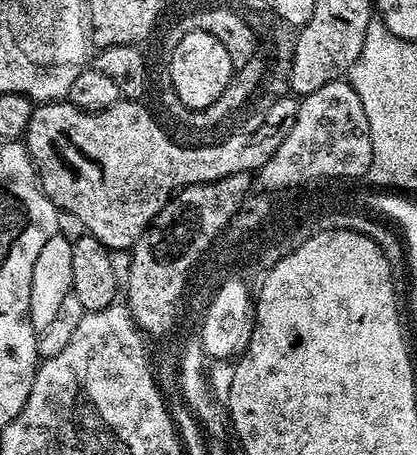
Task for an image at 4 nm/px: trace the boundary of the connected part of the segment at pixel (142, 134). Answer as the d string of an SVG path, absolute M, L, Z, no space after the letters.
M287 94L271 106L262 117L262 124L252 134L237 136L225 148L210 151L179 151L167 143L162 132L152 122L152 114L141 103L125 98L102 112L85 112L69 102L42 102L37 105L28 122L24 137L26 150L34 162L38 183L55 208L76 214L85 231L95 236L105 248L130 250L138 243L146 227L156 214L171 200L175 192L181 192L188 184L210 184L241 172L257 173L268 158L276 154L280 142L292 130L292 122L298 113L298 100Z

